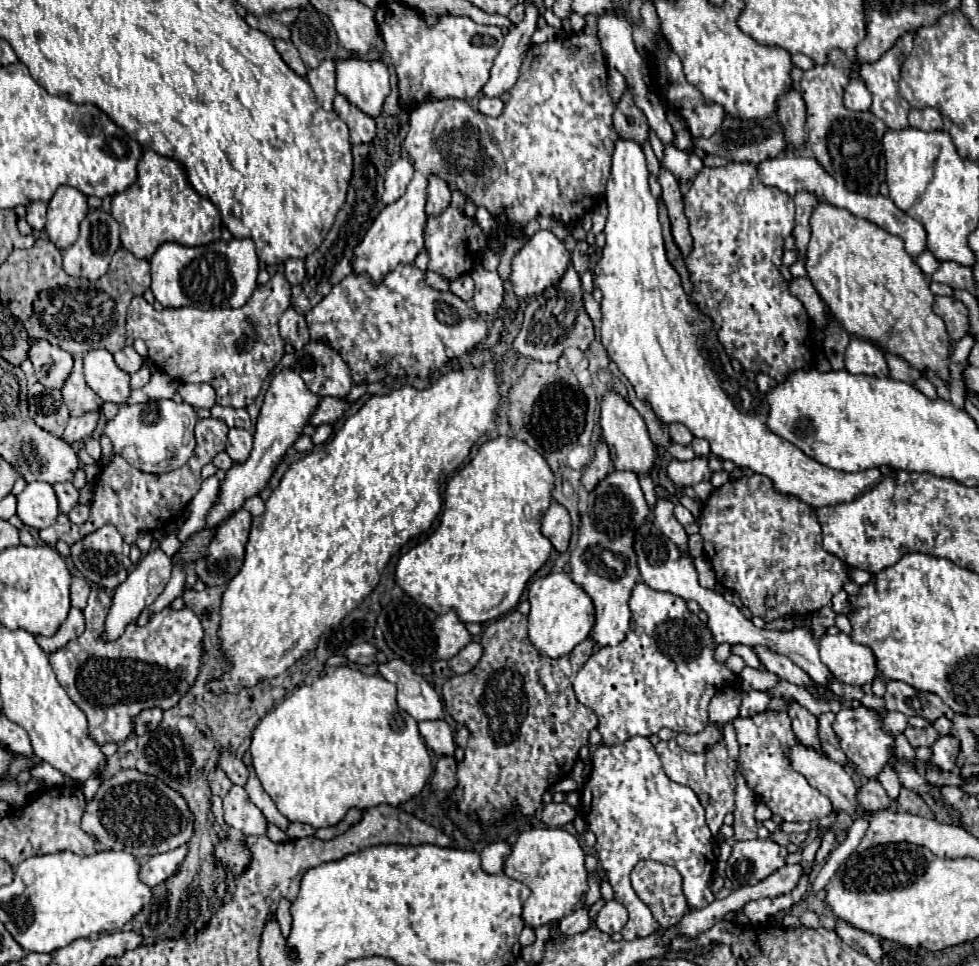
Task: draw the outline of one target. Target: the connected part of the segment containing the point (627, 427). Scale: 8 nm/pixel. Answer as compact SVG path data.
M617 392L605 394L605 398L601 402L601 426L603 426L603 440L609 446L609 454L611 454L615 468L635 472L639 478L649 476L651 470L655 468L655 458L657 458L655 444L651 442L651 436L647 432L643 418Z

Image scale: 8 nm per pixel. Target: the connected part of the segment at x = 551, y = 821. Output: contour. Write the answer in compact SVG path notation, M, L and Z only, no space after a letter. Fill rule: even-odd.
M561 802L561 804L547 804L541 812L541 820L547 824L547 826L553 826L553 828L559 828L559 826L565 826L567 822L571 822L575 818L577 810L571 808L567 802Z

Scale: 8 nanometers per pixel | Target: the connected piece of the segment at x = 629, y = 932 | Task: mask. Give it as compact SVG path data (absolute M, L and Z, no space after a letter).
M633 736L617 746L601 744L593 756L593 772L587 780L591 804L585 812L587 830L597 836L597 858L613 888L615 900L629 910L629 922L621 930L625 940L649 936L657 930L651 910L637 898L631 888L631 870L639 860L651 858L675 866L683 876L683 892L689 908L709 906L715 896L711 892L711 876L715 872L715 840L705 824L705 810L695 792L667 778L661 760L649 738Z

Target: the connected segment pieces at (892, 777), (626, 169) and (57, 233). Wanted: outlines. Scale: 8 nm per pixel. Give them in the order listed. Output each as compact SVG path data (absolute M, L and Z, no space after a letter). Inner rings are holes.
M883 770L877 780L883 784L887 796L889 796L889 798L893 800L893 804L895 804L895 798L897 798L897 794L899 794L899 790L901 790L901 786L897 786L897 774L893 774L893 770Z
M619 138L615 142L611 160L613 168L605 192L609 216L603 228L607 242L603 246L599 262L593 268L593 278L603 292L601 342L607 348L611 360L619 366L621 374L635 388L635 394L647 404L651 404L653 412L661 422L683 422L693 436L705 438L711 444L713 456L721 460L733 460L737 466L751 468L757 474L765 474L773 482L773 488L777 492L795 496L813 508L851 502L865 494L869 488L877 486L877 482L881 482L881 472L877 468L861 472L833 470L805 456L797 446L793 446L791 442L783 440L767 428L767 394L759 392L755 382L747 380L743 374L733 370L723 346L715 338L711 320L689 302L687 294L681 288L679 274L667 262L661 224L657 220L657 200L647 184L649 172L645 166L645 154L641 150L641 144L635 140Z
M61 186L57 188L55 196L49 200L47 210L47 234L49 240L59 248L65 250L77 240L77 230L81 218L89 212L87 196L81 194L77 188Z

